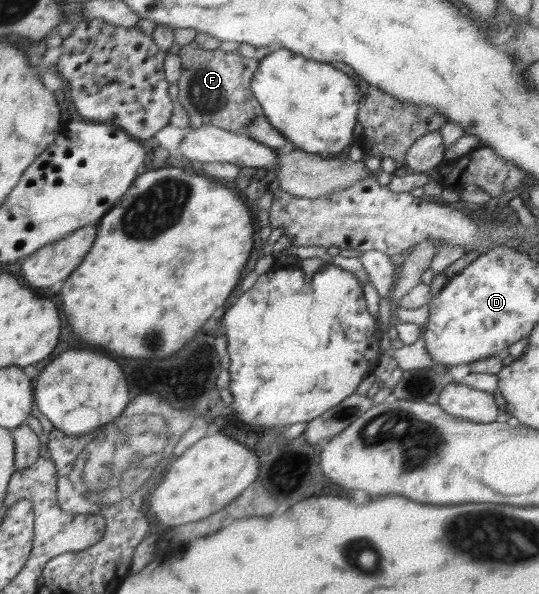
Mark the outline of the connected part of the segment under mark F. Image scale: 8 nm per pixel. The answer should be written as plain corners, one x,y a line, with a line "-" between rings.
193,40
191,43
182,47
177,53
181,63
181,75
176,81
179,92
178,97
181,106
187,112
190,121
190,127
203,127
204,125
211,125
220,127
220,129
242,133
245,127
252,122
258,115
263,116
262,107
255,99
250,88
250,79
259,67
259,61
243,57
238,50
233,52
225,52
219,48
214,50
205,49

